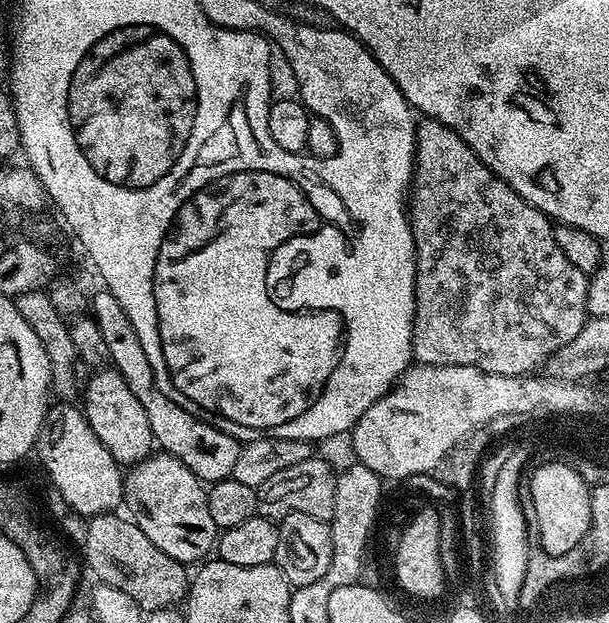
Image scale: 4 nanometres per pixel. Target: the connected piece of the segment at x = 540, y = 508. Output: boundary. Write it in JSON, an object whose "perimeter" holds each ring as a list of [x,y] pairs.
{"perimeter":[[[544,460],[531,476],[529,500],[537,511],[541,547],[556,557],[573,551],[591,526],[591,490],[586,479],[564,460]]]}

